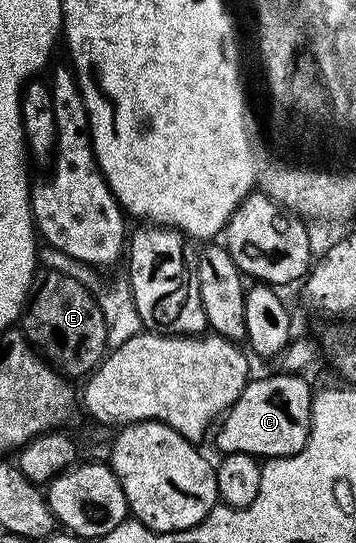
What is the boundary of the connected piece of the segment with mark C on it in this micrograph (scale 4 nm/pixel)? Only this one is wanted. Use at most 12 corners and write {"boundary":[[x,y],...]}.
{"boundary":[[247,382],[213,433],[219,453],[275,460],[308,442],[312,387]]}

